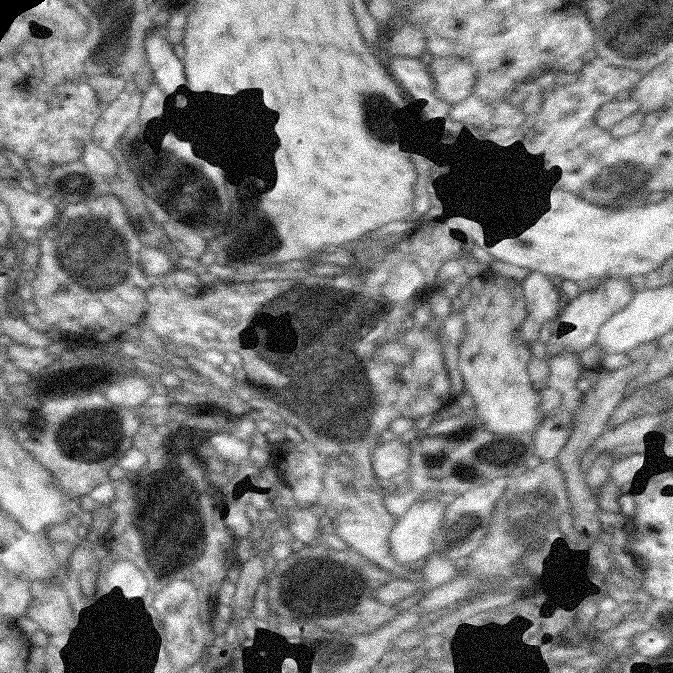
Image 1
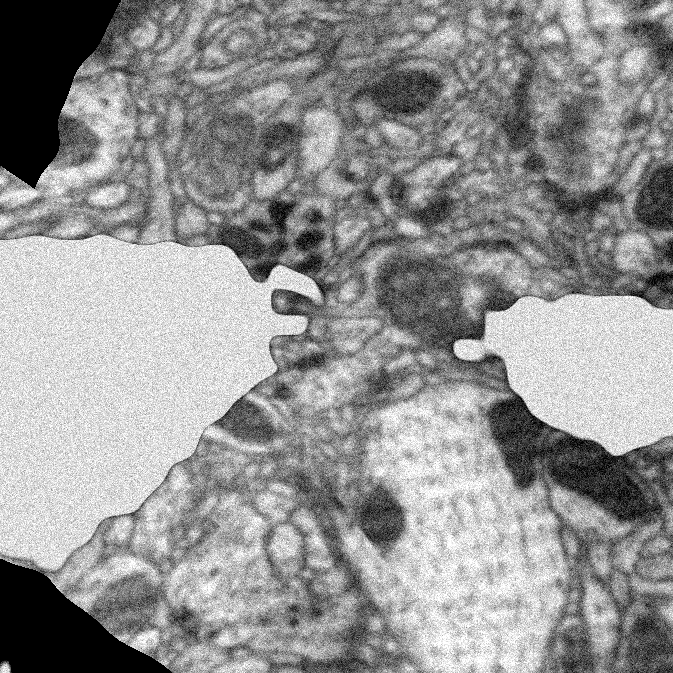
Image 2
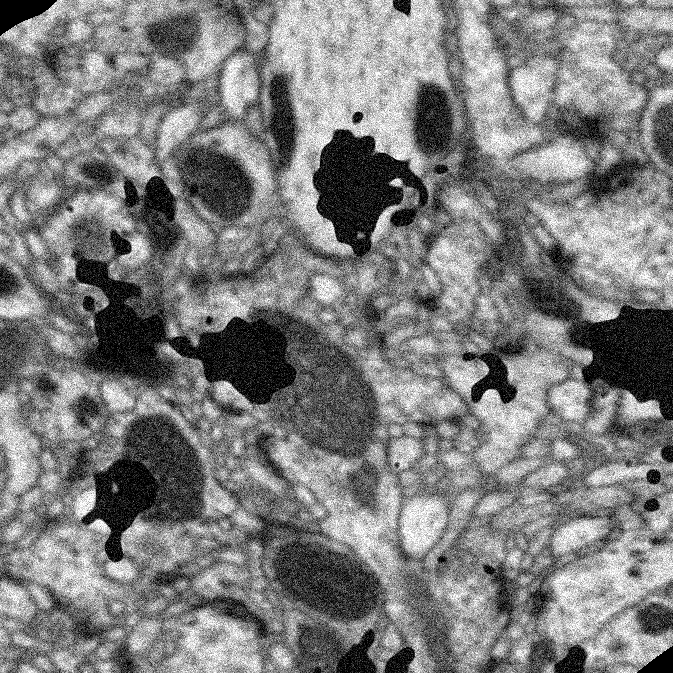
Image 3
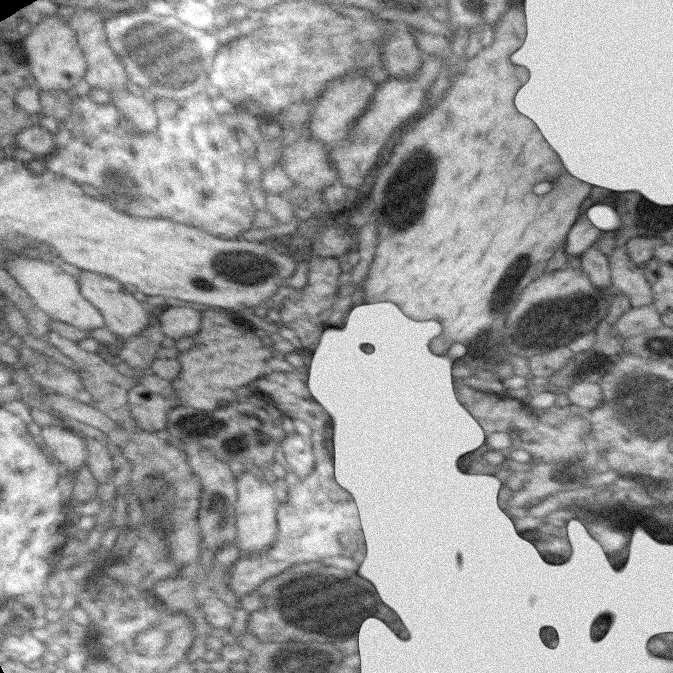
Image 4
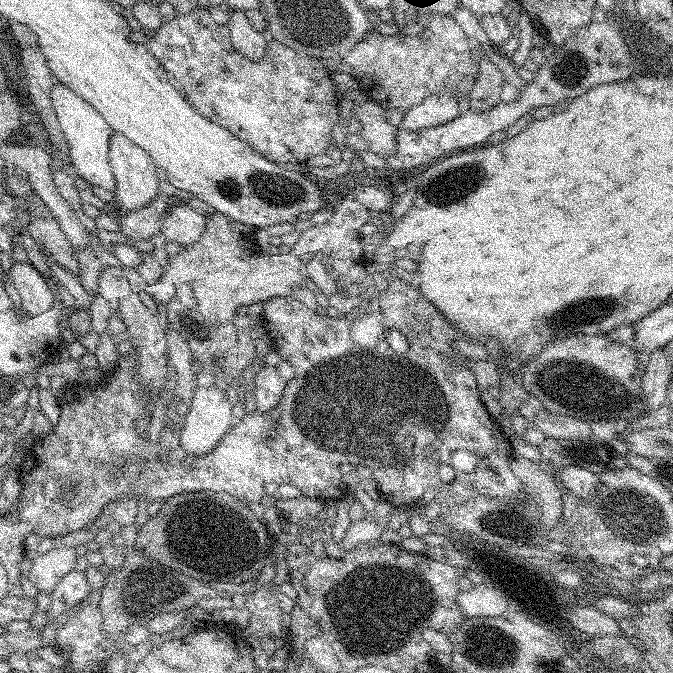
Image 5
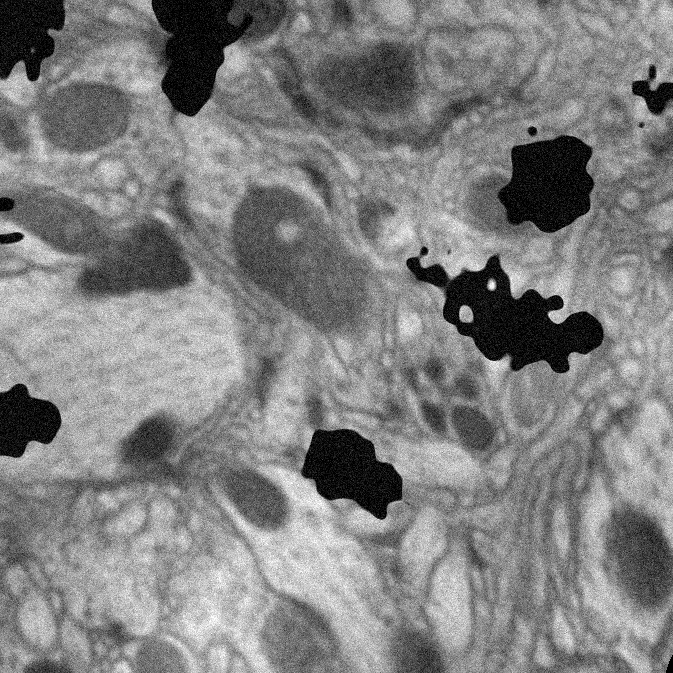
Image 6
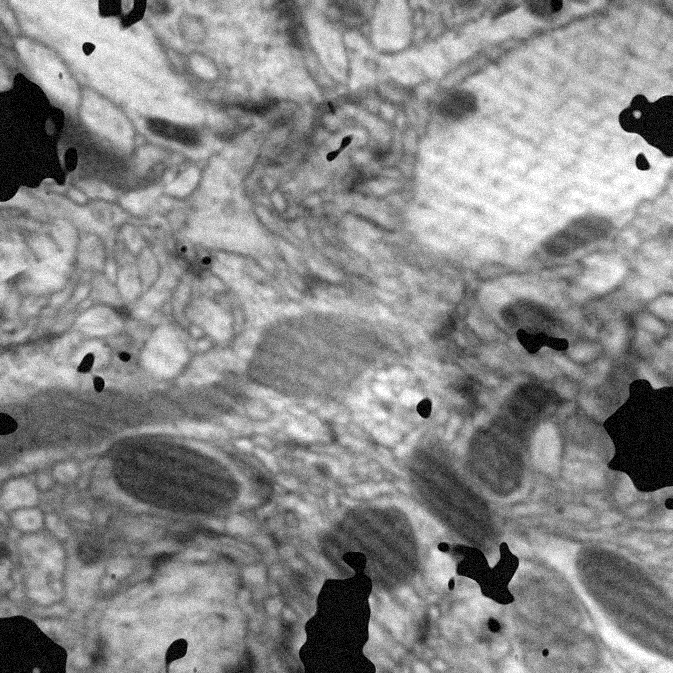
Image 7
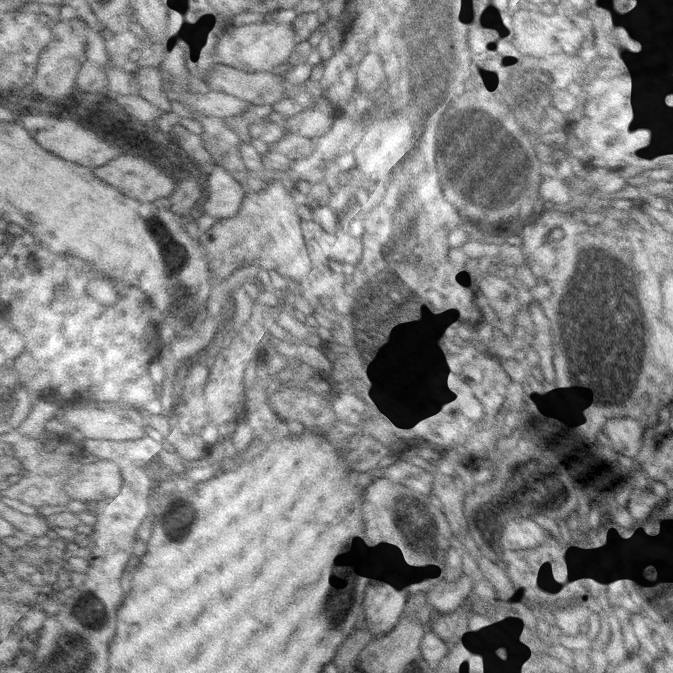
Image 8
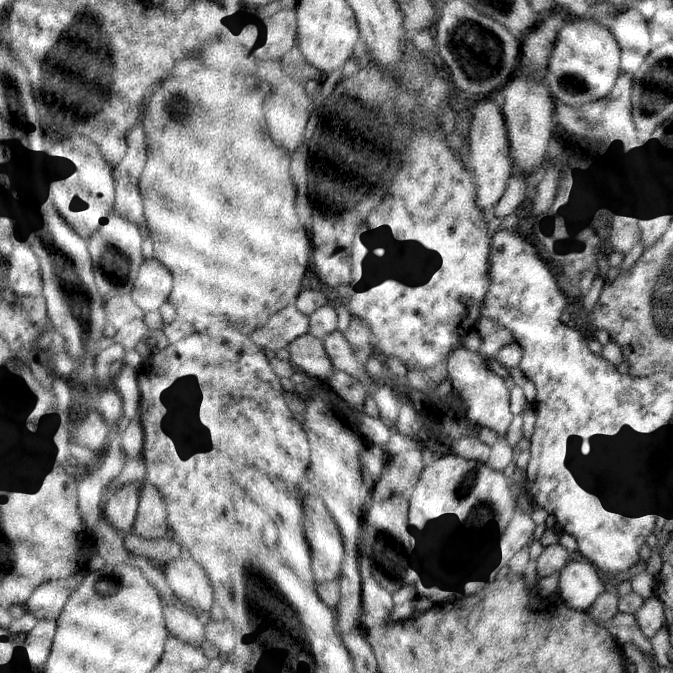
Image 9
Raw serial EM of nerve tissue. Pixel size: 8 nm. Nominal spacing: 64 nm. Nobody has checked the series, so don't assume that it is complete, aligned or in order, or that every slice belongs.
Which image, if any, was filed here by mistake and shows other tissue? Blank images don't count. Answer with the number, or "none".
9

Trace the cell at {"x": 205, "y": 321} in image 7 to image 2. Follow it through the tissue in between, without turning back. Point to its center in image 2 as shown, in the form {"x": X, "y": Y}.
{"x": 348, "y": 232}

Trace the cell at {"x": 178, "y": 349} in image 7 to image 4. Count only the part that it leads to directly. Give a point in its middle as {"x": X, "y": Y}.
{"x": 258, "y": 503}

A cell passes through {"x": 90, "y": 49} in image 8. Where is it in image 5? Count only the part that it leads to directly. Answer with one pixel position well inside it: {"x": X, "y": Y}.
{"x": 32, "y": 161}

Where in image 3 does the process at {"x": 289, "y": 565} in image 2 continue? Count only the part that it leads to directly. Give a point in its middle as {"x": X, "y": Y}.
{"x": 530, "y": 85}

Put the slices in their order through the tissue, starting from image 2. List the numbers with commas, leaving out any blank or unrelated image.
2, 6, 1, 4, 5, 3, 8, 7

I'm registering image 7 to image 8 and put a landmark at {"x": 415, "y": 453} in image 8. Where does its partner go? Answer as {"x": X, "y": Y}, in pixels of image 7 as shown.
{"x": 460, "y": 334}

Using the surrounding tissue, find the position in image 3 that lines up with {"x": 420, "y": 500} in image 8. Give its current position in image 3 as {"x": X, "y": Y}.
{"x": 228, "y": 219}

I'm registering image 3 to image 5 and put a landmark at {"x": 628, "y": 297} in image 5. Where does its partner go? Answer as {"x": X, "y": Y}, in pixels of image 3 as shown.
{"x": 281, "y": 89}

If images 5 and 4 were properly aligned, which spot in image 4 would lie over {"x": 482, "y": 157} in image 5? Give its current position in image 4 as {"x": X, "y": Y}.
{"x": 425, "y": 128}

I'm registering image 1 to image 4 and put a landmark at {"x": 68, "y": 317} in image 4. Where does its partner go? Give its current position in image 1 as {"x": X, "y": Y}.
{"x": 637, "y": 335}

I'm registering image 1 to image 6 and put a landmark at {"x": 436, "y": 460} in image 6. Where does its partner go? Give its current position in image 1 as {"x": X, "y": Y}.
{"x": 504, "y": 399}

